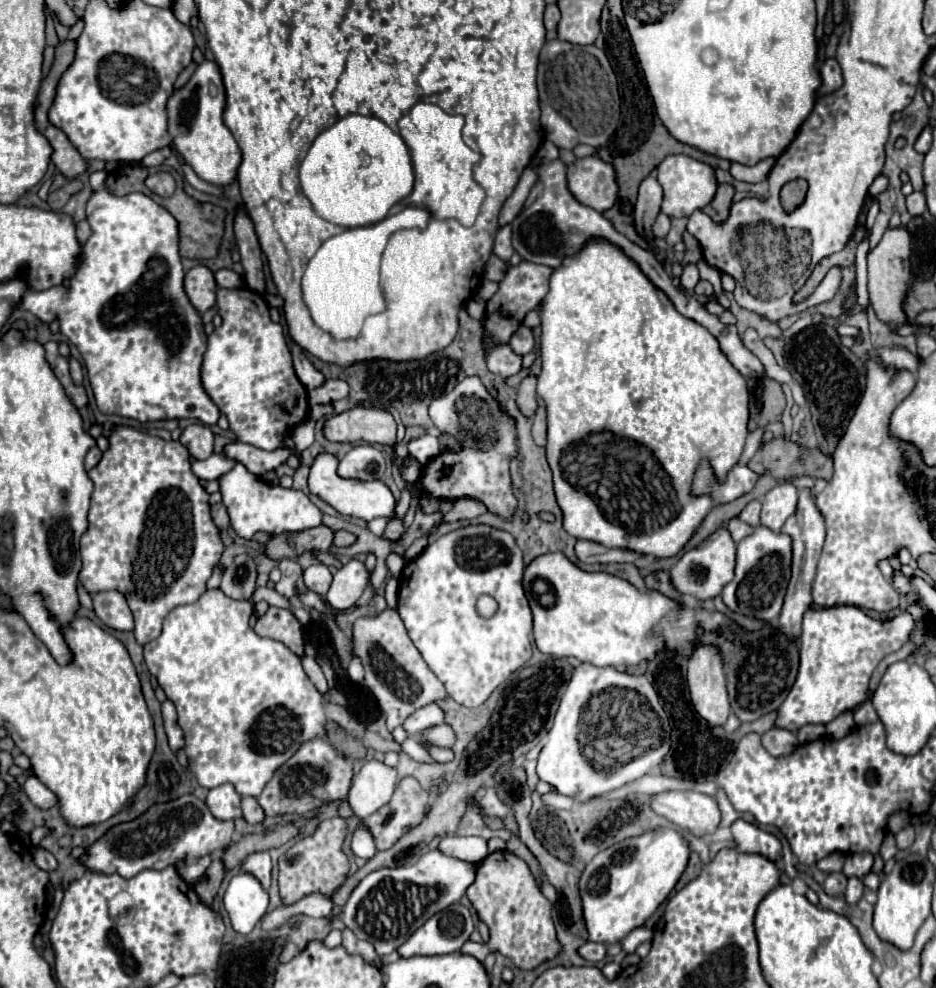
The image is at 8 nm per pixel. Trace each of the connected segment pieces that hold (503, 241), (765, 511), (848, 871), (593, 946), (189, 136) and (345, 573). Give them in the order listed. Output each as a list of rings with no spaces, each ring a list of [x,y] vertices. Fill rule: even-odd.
[[[507,224],[507,226],[501,226],[499,228],[499,232],[497,232],[497,236],[495,236],[495,248],[493,248],[493,252],[499,256],[499,258],[503,258],[505,262],[509,262],[509,258],[513,256],[513,246],[511,246],[511,226]]]
[[[783,482],[765,494],[761,498],[761,504],[763,504],[761,526],[767,526],[773,532],[779,532],[785,520],[795,512],[797,490],[791,482]]]
[[[851,854],[851,856],[847,856],[847,860],[845,860],[843,874],[845,874],[847,878],[851,878],[851,876],[863,878],[863,876],[871,870],[871,864],[873,864],[871,854]]]
[[[585,942],[579,948],[579,956],[583,956],[589,962],[599,962],[605,958],[605,944],[597,944],[597,942]]]
[[[203,60],[203,64],[197,66],[195,74],[187,82],[187,86],[173,92],[167,104],[169,132],[171,132],[175,148],[191,164],[191,168],[199,174],[199,178],[217,186],[229,184],[235,178],[237,166],[241,160],[239,146],[223,122],[225,102],[227,102],[227,96],[225,96],[219,66],[211,60]]]
[[[351,560],[335,572],[333,584],[325,600],[333,610],[347,610],[359,600],[367,582],[369,582],[369,572],[365,564],[361,564],[359,560]]]

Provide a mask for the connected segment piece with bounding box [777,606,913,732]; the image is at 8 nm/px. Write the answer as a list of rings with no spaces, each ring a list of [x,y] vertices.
[[[857,606],[809,608],[803,618],[797,680],[779,708],[777,726],[797,732],[805,724],[829,724],[839,714],[853,710],[867,698],[869,678],[879,660],[899,650],[909,640],[911,628],[913,620],[907,612],[891,620],[875,620]]]

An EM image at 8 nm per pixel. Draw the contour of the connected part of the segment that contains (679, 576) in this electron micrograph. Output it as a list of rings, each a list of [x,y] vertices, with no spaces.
[[[723,526],[717,528],[703,544],[683,554],[683,558],[671,568],[671,580],[681,594],[691,594],[695,598],[709,600],[713,596],[719,596],[723,586],[733,580],[733,568],[735,568],[735,542],[729,530]]]

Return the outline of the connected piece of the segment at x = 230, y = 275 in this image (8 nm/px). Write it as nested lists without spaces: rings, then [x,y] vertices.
[[[221,270],[221,272],[215,274],[215,278],[217,278],[217,284],[223,286],[223,288],[237,288],[237,278],[239,276],[231,270]]]

